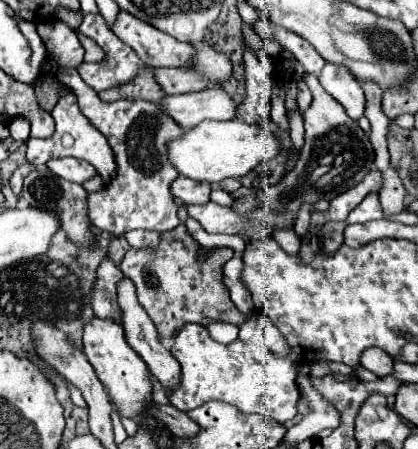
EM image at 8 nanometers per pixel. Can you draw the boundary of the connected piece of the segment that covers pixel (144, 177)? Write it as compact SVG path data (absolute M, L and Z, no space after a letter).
M76 68L62 70L60 80L66 86L70 86L78 96L80 112L88 118L88 122L108 138L108 144L114 152L114 160L118 166L114 178L102 190L88 194L90 222L98 230L116 236L122 236L136 228L156 230L156 232L174 230L180 224L180 220L178 220L178 208L174 204L174 196L170 192L170 184L176 180L178 174L176 170L172 170L172 166L168 166L164 146L168 140L178 138L182 130L176 124L172 124L172 118L168 118L154 102L100 100L98 92L92 90L80 78Z

